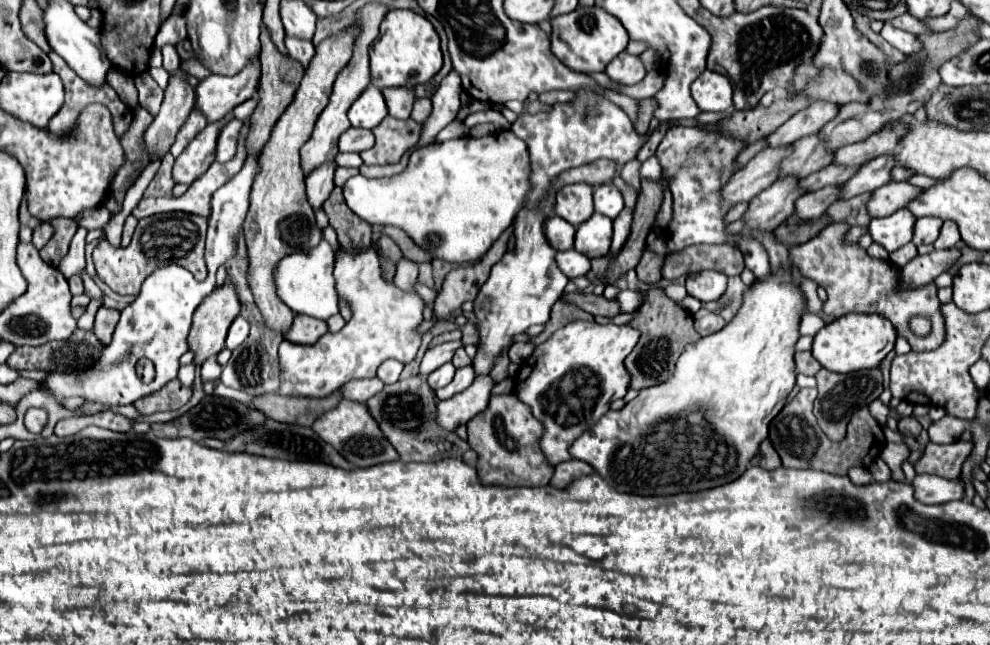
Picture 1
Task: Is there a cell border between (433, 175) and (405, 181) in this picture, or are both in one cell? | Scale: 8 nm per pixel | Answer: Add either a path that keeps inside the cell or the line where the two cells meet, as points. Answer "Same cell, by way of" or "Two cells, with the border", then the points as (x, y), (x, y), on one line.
Same cell, by way of (427, 169)

